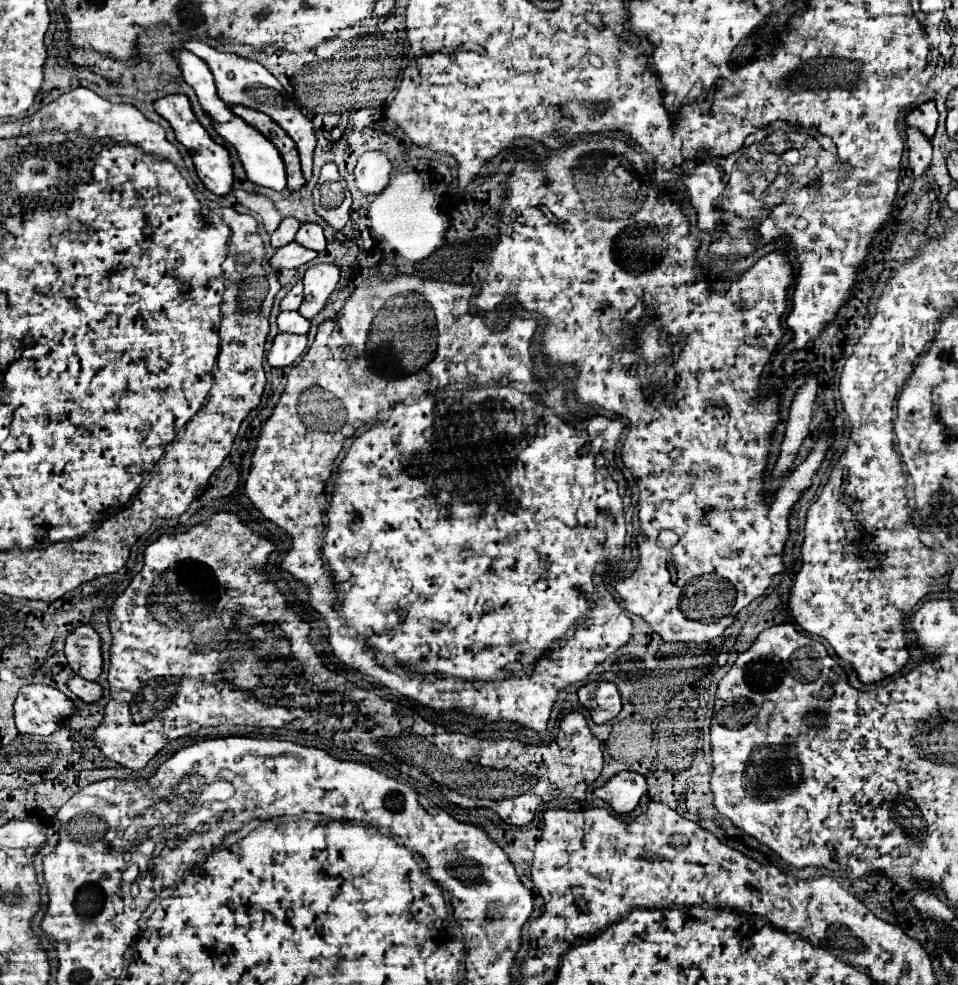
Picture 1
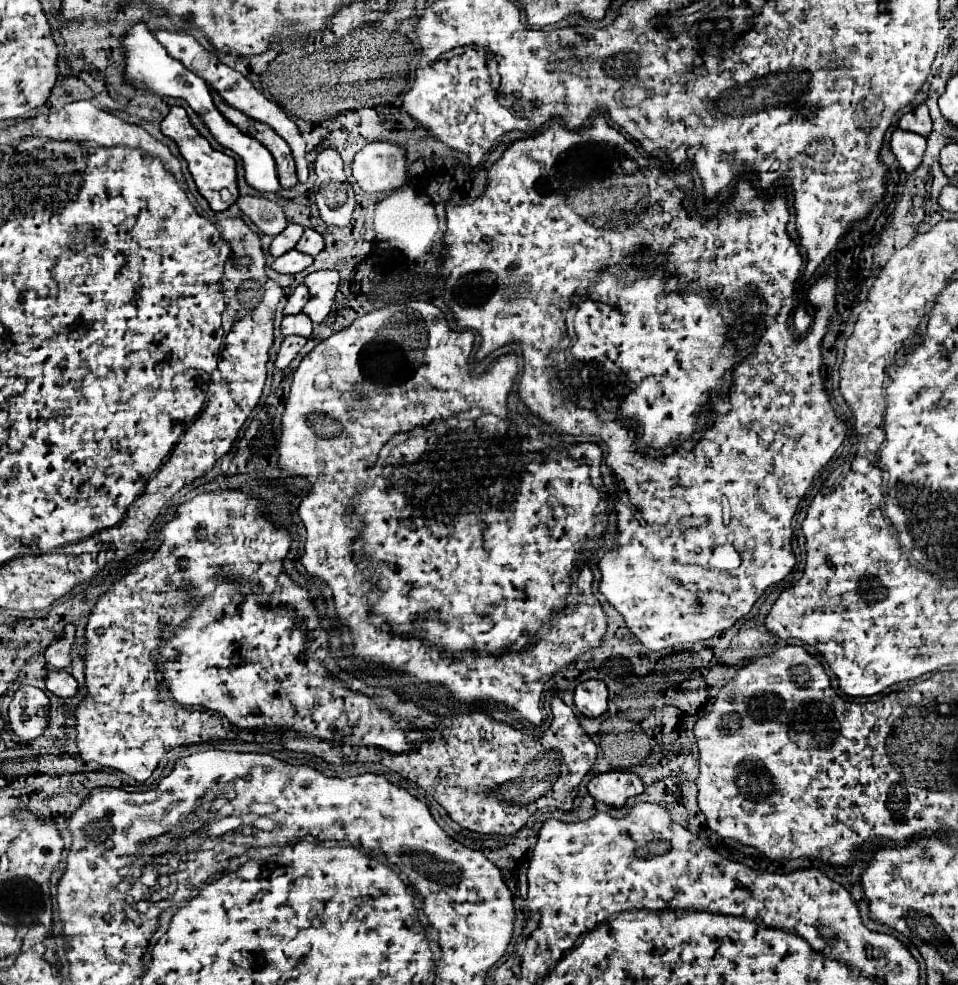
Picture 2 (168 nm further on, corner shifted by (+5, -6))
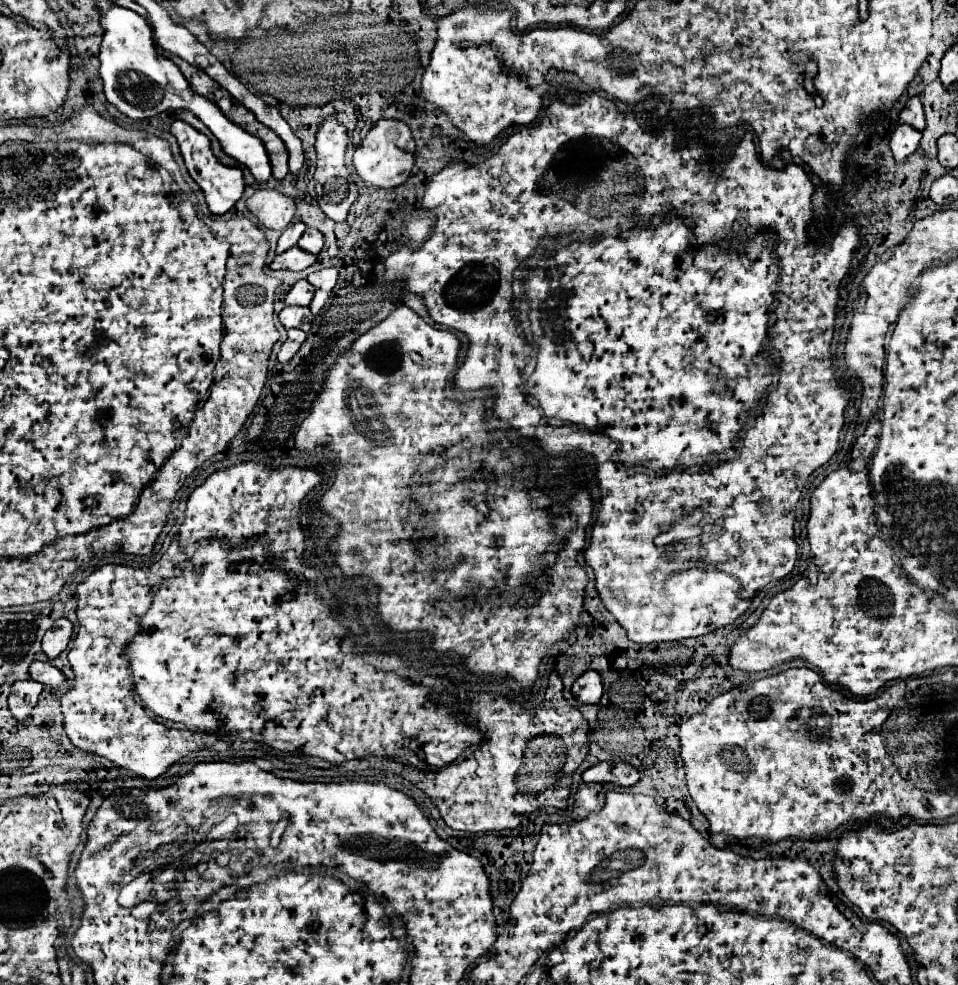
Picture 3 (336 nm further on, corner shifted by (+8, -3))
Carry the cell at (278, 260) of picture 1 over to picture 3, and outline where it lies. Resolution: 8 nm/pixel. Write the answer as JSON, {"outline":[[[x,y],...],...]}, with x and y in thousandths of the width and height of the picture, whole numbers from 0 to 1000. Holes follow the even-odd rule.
{"outline":[[[305,251],[292,259],[286,261],[286,265],[282,267],[284,273],[301,273],[301,275],[315,275],[319,271],[324,271],[330,265],[330,259],[315,255],[313,251]]]}

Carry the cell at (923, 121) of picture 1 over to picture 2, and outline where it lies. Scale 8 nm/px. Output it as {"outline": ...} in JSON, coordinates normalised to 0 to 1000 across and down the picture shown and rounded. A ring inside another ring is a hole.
{"outline":[[[966,106],[953,110],[951,114],[947,114],[945,118],[941,118],[938,122],[938,130],[947,132],[947,134],[955,134],[961,138],[972,136],[972,120],[970,120],[970,112]]]}

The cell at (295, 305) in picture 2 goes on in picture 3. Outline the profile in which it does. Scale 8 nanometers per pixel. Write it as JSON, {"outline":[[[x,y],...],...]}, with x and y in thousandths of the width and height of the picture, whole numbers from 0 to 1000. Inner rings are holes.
{"outline":[[[315,283],[301,295],[299,310],[324,310],[326,299],[328,299],[328,291],[319,283]]]}

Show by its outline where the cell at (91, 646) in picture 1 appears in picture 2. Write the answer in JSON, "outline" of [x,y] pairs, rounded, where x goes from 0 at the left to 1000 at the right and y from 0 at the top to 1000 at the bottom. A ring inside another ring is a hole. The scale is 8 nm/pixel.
{"outline":[[[70,634],[66,640],[66,646],[62,650],[57,650],[49,660],[47,660],[47,668],[53,676],[57,678],[70,678],[74,676],[74,658],[78,652],[78,636]]]}

